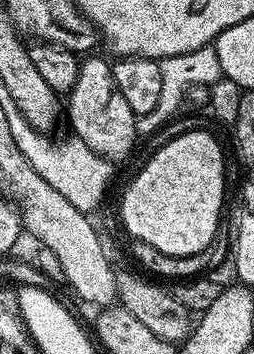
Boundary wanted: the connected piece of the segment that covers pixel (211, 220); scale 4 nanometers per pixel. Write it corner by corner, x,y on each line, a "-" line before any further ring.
193,129
184,135
178,136
176,139
167,140
159,149
158,153
147,156
144,168
137,173
132,179
132,184
124,191
124,200
120,203
120,219
124,222
124,227
133,236
133,240
145,243
146,245
154,245
154,249
158,249
167,255
174,257
186,257
198,253
202,249
206,249
206,245
210,245
210,241
217,238
220,227
220,210
224,207
224,151
220,148
220,143
208,131
199,131

